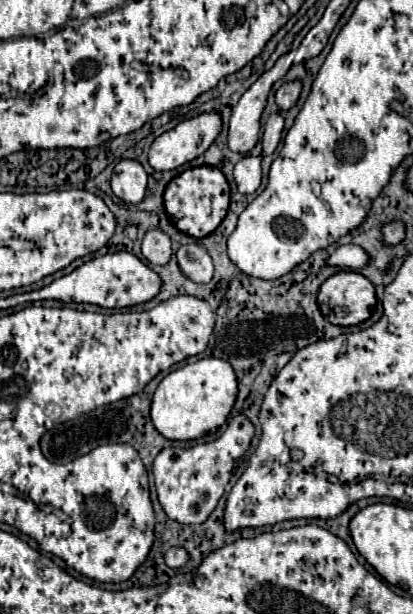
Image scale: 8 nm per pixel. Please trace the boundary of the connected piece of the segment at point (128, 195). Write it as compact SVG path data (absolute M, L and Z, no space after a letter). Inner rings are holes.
M122 159L114 167L112 175L112 191L116 197L120 197L124 203L140 203L146 193L146 171L144 167L134 159Z

